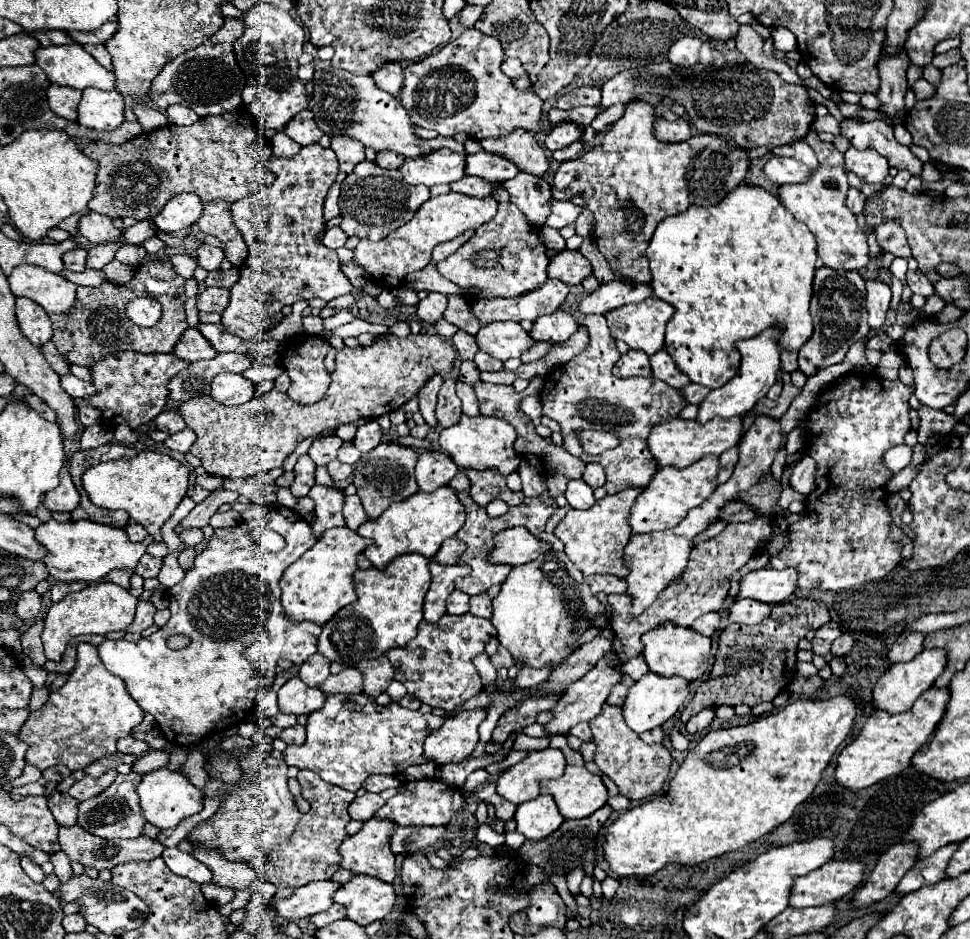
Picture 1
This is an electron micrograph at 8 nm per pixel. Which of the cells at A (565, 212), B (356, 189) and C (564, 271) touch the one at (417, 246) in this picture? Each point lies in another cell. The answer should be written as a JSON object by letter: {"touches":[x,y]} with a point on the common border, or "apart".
{"A":"apart","B":{"touches":[399,226]},"C":"apart"}

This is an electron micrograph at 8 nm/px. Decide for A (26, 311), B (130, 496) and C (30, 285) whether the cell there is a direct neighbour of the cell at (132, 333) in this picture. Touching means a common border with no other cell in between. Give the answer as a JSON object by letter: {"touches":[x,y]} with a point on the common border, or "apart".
{"A":{"touches":[52,326]},"B":"apart","C":{"touches":[69,308]}}

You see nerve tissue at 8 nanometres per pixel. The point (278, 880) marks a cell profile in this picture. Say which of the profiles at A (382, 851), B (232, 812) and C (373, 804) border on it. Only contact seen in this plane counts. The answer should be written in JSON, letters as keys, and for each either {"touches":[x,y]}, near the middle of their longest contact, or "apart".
{"A":{"touches":[339,852]},"B":{"touches":[277,844]},"C":{"touches":[348,807]}}

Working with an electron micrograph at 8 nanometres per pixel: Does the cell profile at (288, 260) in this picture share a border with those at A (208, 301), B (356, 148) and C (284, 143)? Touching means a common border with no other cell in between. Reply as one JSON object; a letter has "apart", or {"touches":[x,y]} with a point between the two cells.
{"A":{"touches":[228,303]},"B":{"touches":[336,157]},"C":{"touches":[288,157]}}

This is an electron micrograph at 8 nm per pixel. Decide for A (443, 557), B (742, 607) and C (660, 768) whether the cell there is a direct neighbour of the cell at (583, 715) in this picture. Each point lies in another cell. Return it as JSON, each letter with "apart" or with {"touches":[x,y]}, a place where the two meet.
{"A":"apart","B":"apart","C":{"touches":[599,712]}}

